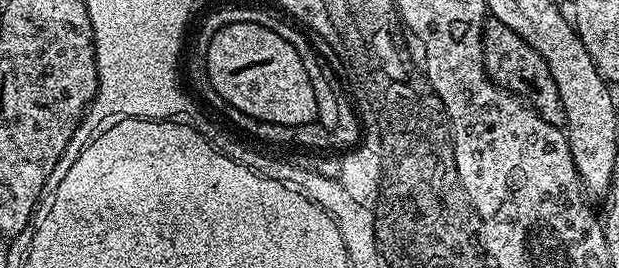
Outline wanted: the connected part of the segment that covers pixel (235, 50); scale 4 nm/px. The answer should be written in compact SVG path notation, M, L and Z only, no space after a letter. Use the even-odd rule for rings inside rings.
M261 24L222 26L211 37L207 70L213 88L228 107L239 109L259 121L301 126L311 124L319 114L309 75L296 49Z

